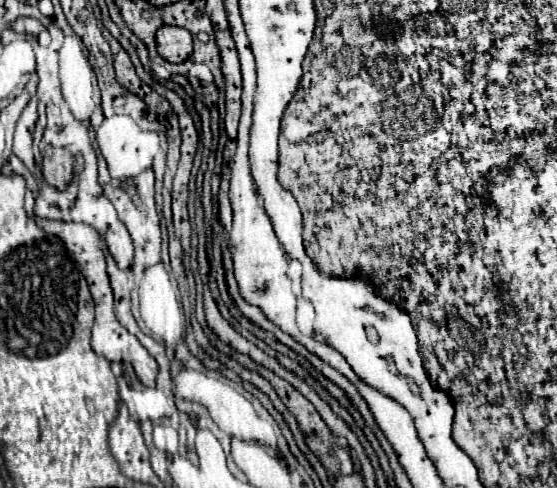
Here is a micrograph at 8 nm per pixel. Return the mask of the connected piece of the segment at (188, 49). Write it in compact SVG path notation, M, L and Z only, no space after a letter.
M163 24L156 32L157 52L167 62L185 62L193 52L193 37L181 27Z

